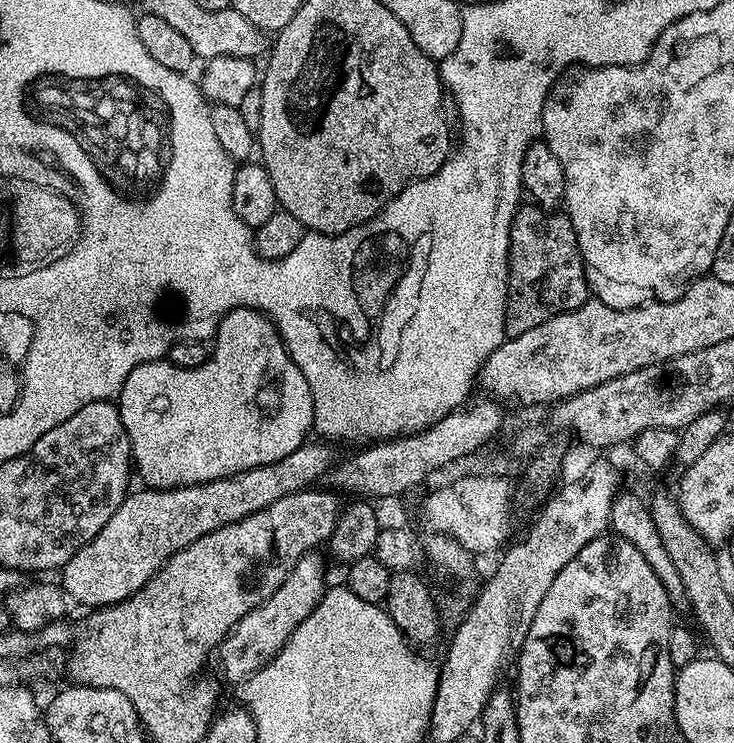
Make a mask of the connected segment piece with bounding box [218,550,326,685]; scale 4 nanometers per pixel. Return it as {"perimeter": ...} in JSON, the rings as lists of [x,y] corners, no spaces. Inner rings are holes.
{"perimeter":[[[319,551],[307,552],[298,558],[292,567],[291,574],[286,582],[277,584],[261,599],[256,607],[249,610],[230,630],[230,634],[220,643],[218,660],[220,668],[230,683],[239,685],[241,681],[260,669],[262,658],[271,658],[283,648],[284,643],[292,637],[294,630],[302,626],[324,597],[326,583],[324,584],[324,560]],[[264,656],[264,657],[260,657]]]}

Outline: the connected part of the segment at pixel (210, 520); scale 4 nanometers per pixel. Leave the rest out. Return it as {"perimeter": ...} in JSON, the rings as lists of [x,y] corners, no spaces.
{"perimeter":[[[305,442],[298,450],[294,450],[294,454],[286,454],[286,458],[278,458],[278,462],[270,462],[266,466],[251,468],[245,472],[240,472],[236,476],[229,476],[226,480],[215,480],[214,482],[195,484],[194,486],[186,486],[185,488],[145,487],[143,489],[144,492],[136,492],[136,490],[129,491],[128,495],[124,497],[122,506],[118,506],[118,510],[114,510],[110,522],[106,522],[106,526],[102,526],[102,530],[98,530],[98,534],[94,538],[90,538],[90,542],[86,542],[86,546],[82,546],[82,550],[78,550],[78,554],[74,554],[74,558],[70,558],[70,562],[64,565],[62,571],[59,573],[59,576],[61,575],[61,581],[59,580],[59,583],[64,589],[65,596],[72,602],[76,603],[77,600],[80,604],[89,604],[87,607],[92,610],[103,608],[110,604],[120,604],[124,600],[129,600],[171,556],[178,554],[178,550],[190,546],[190,542],[198,542],[198,538],[202,538],[222,526],[230,526],[230,522],[238,522],[258,510],[266,510],[266,506],[270,506],[270,502],[278,502],[278,498],[286,498],[286,494],[302,492],[305,488],[313,487],[313,485],[317,483],[315,480],[318,479],[320,475],[321,479],[321,477],[333,467],[334,459],[332,460],[332,452],[326,445],[312,443],[313,442]]]}

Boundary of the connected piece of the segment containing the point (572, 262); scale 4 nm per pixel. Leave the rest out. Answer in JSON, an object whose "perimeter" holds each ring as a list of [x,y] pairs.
{"perimeter":[[[531,202],[525,203],[516,209],[516,217],[512,220],[510,230],[510,242],[512,247],[508,249],[508,309],[504,319],[505,337],[526,334],[526,330],[542,326],[542,322],[574,310],[590,298],[588,280],[584,277],[586,265],[580,253],[578,238],[574,234],[570,218],[563,211],[549,210]]]}

